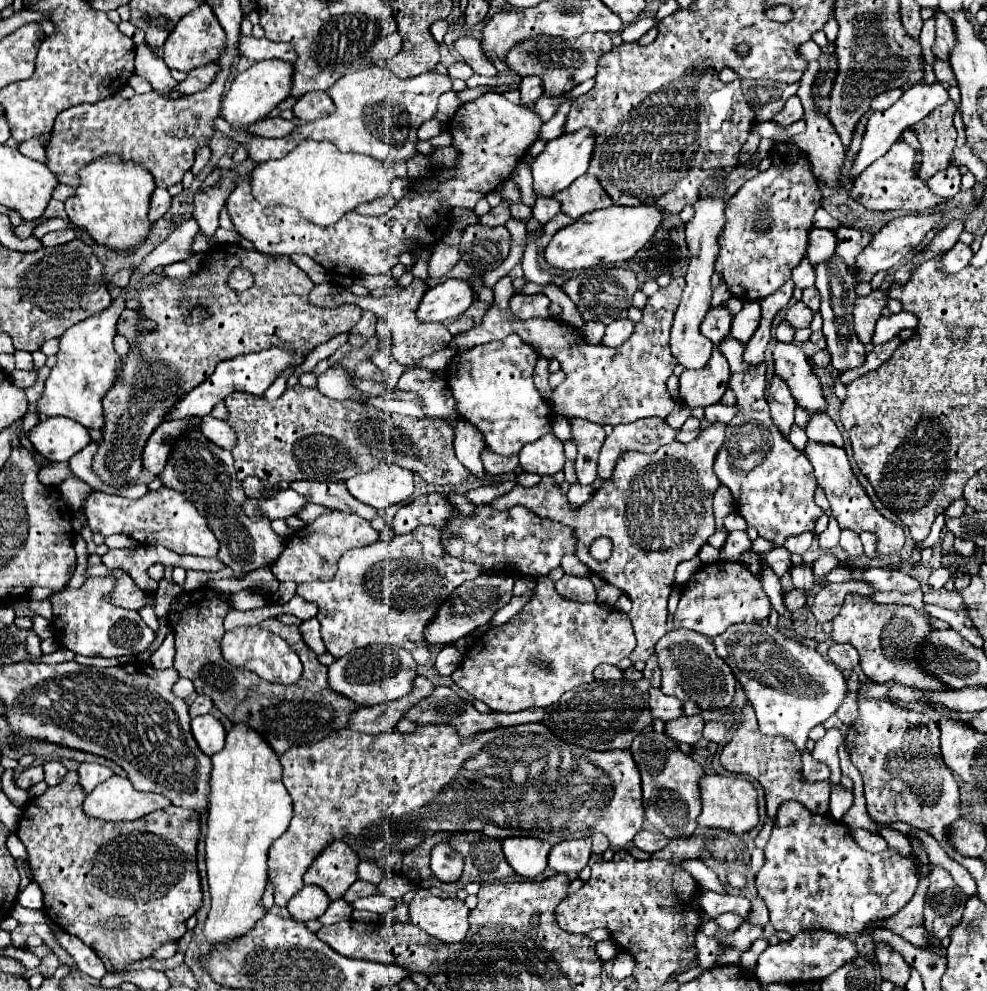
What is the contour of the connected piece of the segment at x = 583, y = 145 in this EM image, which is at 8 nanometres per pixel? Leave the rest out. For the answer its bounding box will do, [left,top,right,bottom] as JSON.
[531,128,593,196]

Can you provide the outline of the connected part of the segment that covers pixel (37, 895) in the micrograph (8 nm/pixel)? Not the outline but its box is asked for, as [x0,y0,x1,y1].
[17,882,43,910]

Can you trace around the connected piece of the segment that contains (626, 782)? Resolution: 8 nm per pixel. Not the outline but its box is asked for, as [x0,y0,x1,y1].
[269,724,645,906]

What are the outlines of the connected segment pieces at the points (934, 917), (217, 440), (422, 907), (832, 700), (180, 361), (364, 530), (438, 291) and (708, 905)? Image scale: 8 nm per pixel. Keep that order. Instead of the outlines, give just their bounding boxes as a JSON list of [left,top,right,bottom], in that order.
[[925,868,967,938],[201,416,237,450],[409,888,469,944],[713,620,847,782],[93,244,361,486],[271,510,379,582],[417,278,473,322],[699,891,751,918]]

